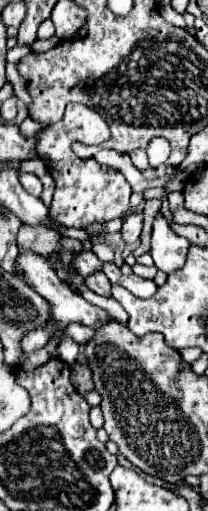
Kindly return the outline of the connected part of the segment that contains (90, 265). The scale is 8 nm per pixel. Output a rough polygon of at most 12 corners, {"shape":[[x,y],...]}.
{"shape":[[82,252],[74,258],[80,276],[102,270],[94,252]]}

